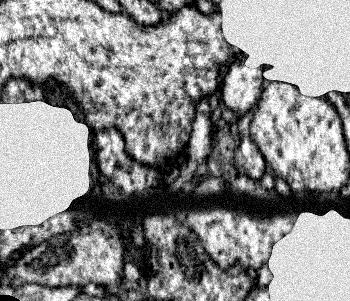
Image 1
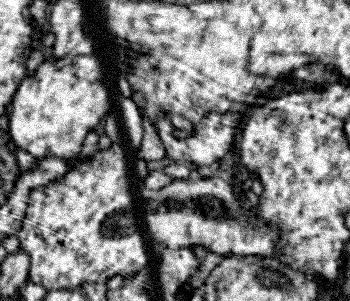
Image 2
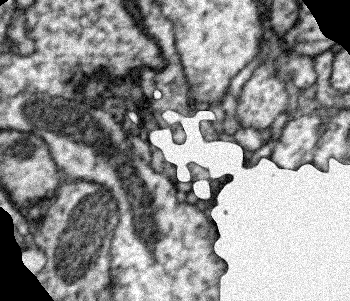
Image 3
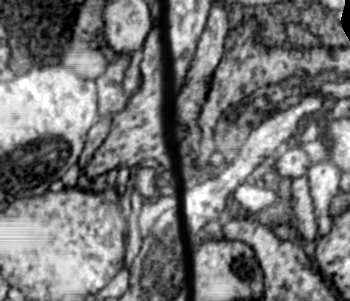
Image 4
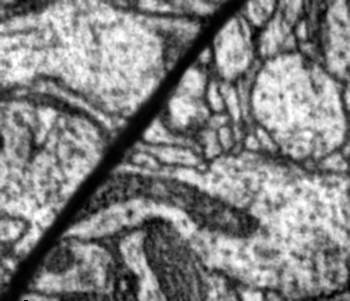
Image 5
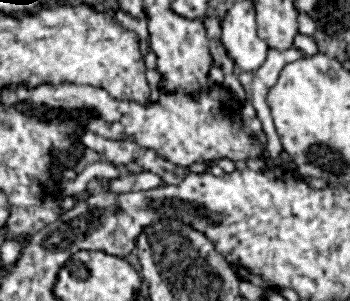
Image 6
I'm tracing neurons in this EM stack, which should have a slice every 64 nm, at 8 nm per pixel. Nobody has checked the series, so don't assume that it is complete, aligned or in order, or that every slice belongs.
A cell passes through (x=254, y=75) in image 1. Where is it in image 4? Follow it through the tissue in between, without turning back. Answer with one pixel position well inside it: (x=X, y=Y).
(x=129, y=22)

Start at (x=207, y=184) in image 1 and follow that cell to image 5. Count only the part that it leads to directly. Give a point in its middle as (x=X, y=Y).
(x=177, y=155)

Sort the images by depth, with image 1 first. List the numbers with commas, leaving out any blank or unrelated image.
1, 2, 5, 3, 6, 4

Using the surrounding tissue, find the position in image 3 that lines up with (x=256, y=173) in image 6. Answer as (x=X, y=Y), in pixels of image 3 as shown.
(x=204, y=228)

